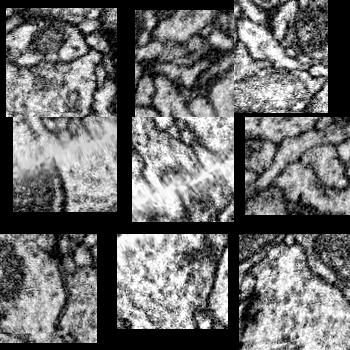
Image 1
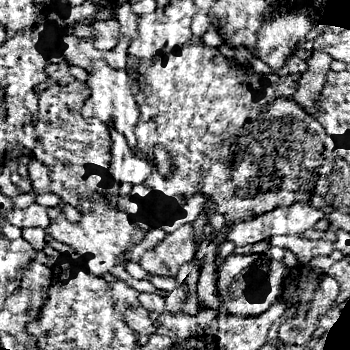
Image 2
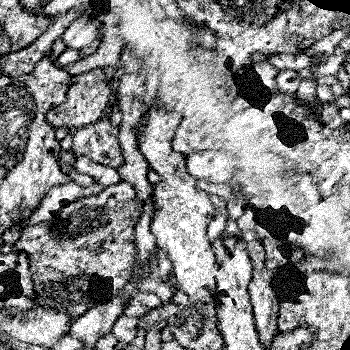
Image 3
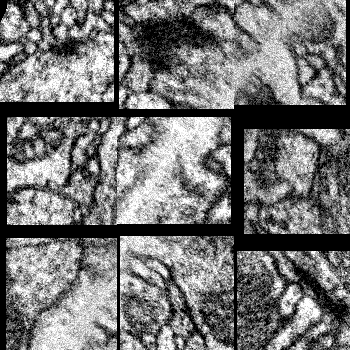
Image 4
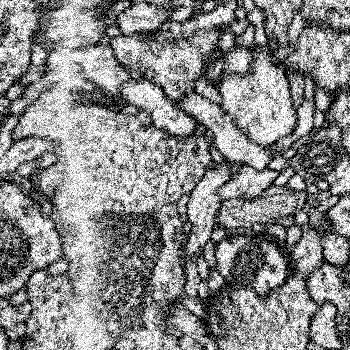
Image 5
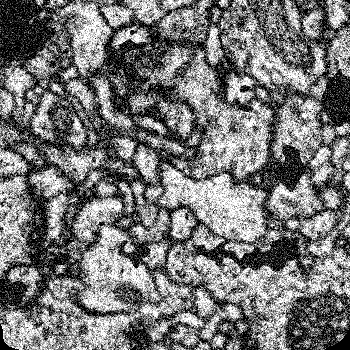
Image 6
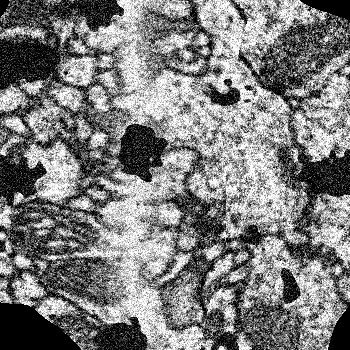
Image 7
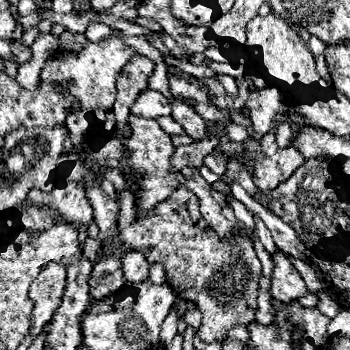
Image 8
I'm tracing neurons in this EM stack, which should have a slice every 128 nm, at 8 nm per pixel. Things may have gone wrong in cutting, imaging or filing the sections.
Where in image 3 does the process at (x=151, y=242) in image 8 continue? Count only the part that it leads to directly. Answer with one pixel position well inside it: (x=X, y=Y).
(x=82, y=255)

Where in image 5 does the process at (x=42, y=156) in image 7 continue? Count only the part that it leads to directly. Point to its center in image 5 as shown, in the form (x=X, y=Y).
(x=263, y=102)

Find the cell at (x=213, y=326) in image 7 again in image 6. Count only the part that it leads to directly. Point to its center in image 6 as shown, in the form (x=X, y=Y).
(x=56, y=119)

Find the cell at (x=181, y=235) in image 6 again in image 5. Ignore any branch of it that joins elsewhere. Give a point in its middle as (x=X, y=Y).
(x=166, y=116)

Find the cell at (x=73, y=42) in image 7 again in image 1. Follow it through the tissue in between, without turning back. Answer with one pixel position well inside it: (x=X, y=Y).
(x=347, y=149)

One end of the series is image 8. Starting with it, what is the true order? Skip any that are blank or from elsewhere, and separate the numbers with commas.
8, 4, 3, 6, 2, 5, 1, 7

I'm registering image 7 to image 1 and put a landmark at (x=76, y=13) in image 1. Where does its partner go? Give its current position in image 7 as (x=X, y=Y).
(x=195, y=302)

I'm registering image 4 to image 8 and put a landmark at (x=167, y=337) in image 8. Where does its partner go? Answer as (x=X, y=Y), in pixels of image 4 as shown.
(x=174, y=339)

